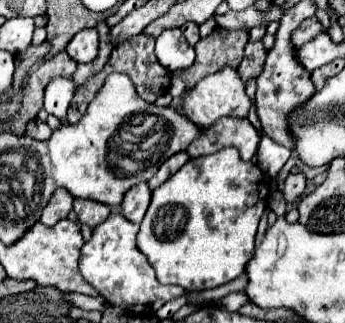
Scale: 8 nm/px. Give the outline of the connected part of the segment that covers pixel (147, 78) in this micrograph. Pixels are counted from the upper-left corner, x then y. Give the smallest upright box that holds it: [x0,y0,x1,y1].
[67,34,171,124]

